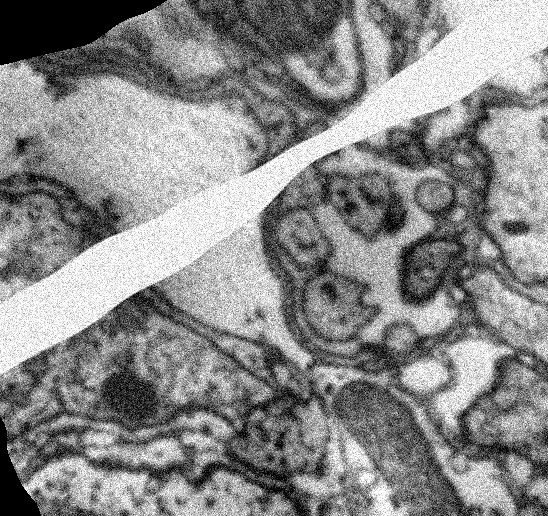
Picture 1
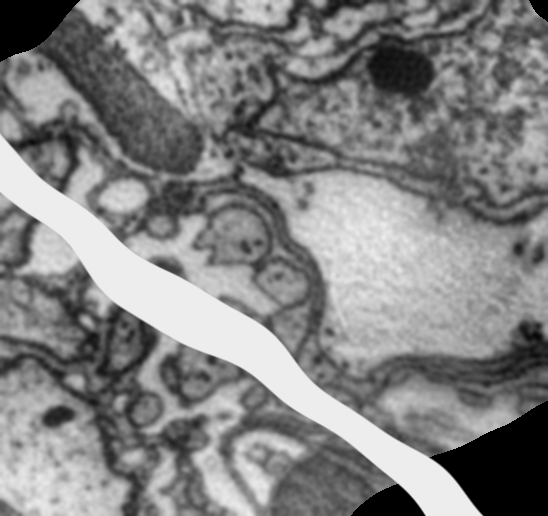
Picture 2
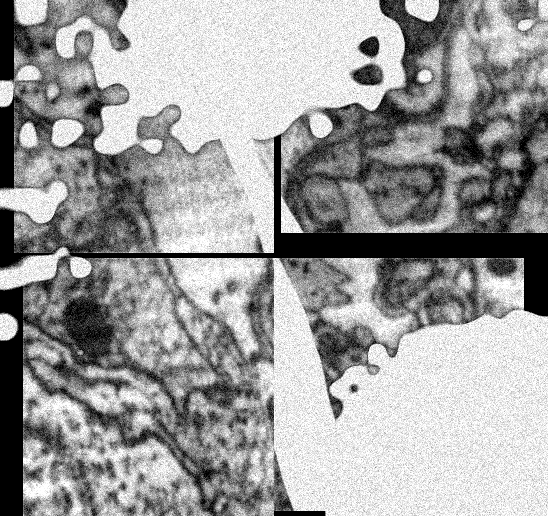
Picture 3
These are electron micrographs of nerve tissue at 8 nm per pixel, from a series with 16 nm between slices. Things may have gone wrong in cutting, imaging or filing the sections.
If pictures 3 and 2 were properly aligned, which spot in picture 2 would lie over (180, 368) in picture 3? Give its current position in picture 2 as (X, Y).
(295, 106)

